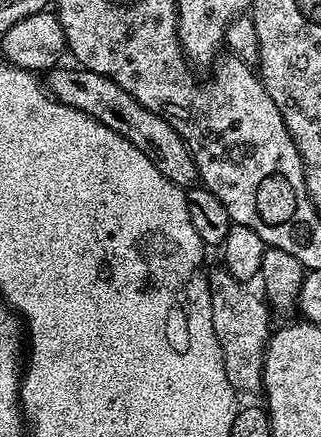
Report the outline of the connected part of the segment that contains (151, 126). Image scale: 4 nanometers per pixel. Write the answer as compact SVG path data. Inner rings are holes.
M56 67L45 77L46 92L54 100L62 102L66 108L77 110L84 117L95 118L98 124L109 127L121 139L133 143L133 147L141 151L141 155L149 159L149 163L157 167L157 171L176 187L191 187L199 181L199 172L193 163L189 147L164 117L149 111L149 107L141 107L141 103L137 103L137 99L133 99L129 91L125 91L105 75L97 75L97 71L82 67L63 68Z

